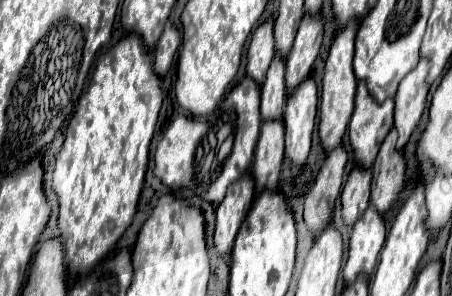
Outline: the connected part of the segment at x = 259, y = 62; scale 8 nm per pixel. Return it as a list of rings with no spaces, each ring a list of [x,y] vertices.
[[[266,20],[264,24],[260,24],[250,40],[248,46],[248,66],[246,72],[248,76],[252,76],[252,80],[256,80],[256,84],[264,82],[264,76],[268,72],[268,66],[276,54],[274,50],[274,20]]]

